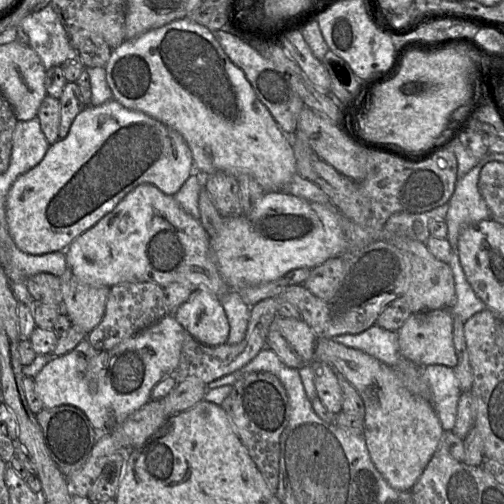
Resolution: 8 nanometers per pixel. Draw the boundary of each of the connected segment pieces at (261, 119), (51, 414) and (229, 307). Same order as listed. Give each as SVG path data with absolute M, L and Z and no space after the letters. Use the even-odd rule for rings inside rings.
M187 18L175 20L136 39L125 40L112 50L104 69L116 101L125 108L155 118L182 135L199 173L249 175L265 191L281 191L297 173L292 136L282 131L256 96L244 72L229 59L210 29Z
M71 405L47 408L36 414L47 450L60 472L67 478L89 458L99 433L80 409Z
M238 291L217 296L229 322L228 343L238 344L245 337L249 322L249 306L244 303Z

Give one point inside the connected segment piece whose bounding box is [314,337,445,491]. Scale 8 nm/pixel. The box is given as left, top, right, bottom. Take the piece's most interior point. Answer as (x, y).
(402, 432)

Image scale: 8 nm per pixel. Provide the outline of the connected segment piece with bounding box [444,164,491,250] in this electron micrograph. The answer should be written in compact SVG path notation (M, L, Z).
M479 164L474 170L459 178L453 195L448 205L448 211L444 221L448 227L447 240L450 242L452 250L456 250L459 235L463 229L470 225L477 224L483 220L491 219L491 214L478 188L478 180L481 168L485 164Z

